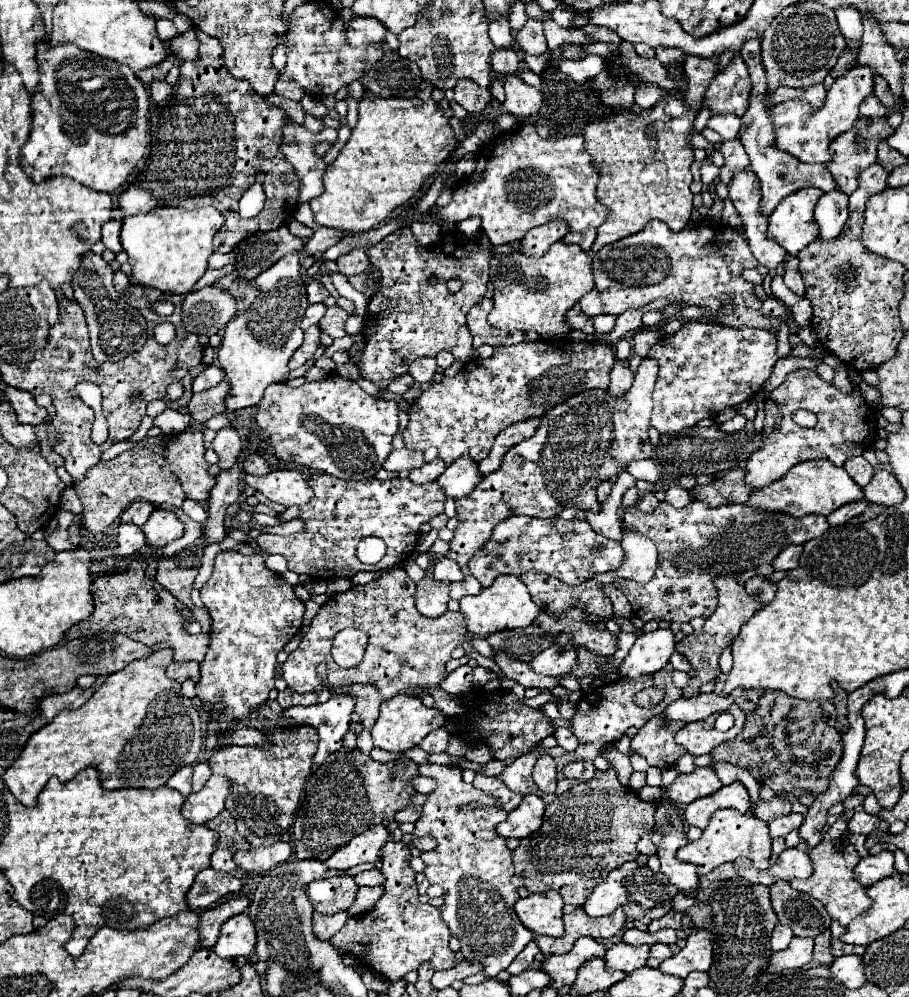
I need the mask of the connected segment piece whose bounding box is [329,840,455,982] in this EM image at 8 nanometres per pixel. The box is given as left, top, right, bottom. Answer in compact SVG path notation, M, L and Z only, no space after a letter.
M387 842L381 850L381 872L385 874L385 892L365 916L353 916L329 940L341 954L353 954L363 960L367 970L375 970L387 980L401 980L407 972L417 970L421 964L431 964L435 970L447 970L455 964L449 950L449 928L441 920L441 912L431 904L417 900L415 872L409 868L411 852L403 842Z

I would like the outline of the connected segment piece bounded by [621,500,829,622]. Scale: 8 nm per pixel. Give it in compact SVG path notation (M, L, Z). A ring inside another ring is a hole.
M693 500L685 508L659 502L651 516L643 516L643 512L631 508L623 512L623 524L623 532L635 528L639 534L653 540L659 550L655 576L645 584L627 580L625 590L621 590L627 596L633 614L643 622L689 622L693 616L711 616L717 608L715 576L771 564L787 546L805 544L829 528L827 518L823 516L795 518L785 512L761 512L747 504L733 502L711 508L703 500Z

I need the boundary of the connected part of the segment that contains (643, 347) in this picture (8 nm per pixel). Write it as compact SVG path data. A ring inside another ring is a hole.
M643 328L633 338L633 352L639 354L641 358L647 358L649 356L649 350L657 344L657 340L659 340L659 330Z

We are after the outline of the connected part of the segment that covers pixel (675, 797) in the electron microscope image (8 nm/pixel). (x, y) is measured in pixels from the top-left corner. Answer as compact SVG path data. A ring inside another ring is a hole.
M695 768L691 774L679 774L677 780L665 790L665 796L677 806L687 806L697 798L705 798L721 788L713 768Z

